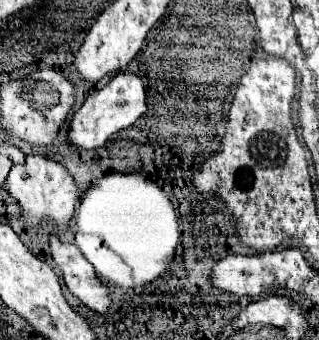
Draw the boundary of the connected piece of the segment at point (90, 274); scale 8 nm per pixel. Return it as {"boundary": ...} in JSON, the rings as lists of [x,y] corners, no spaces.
{"boundary":[[[57,236],[49,238],[51,238],[51,256],[61,268],[67,288],[87,308],[95,310],[101,316],[107,316],[111,310],[111,296],[107,286],[99,282],[93,266],[83,258],[83,254],[73,244],[61,242]]]}

